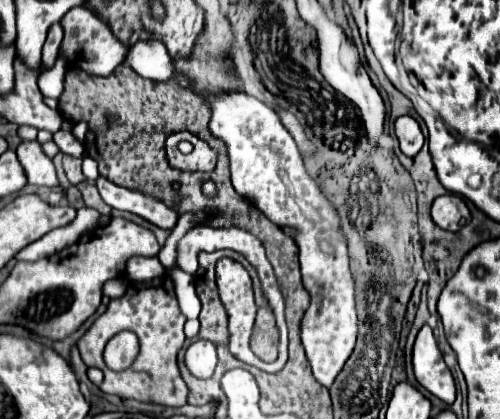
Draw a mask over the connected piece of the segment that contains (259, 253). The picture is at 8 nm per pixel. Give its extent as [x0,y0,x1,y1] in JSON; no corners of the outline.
[176,226,288,374]

